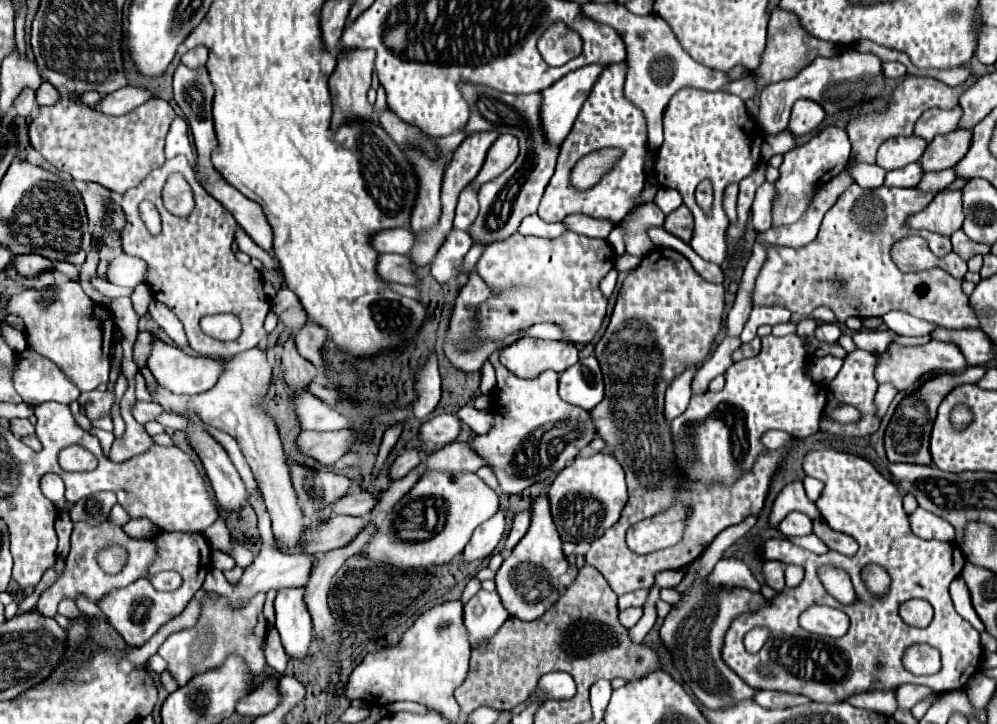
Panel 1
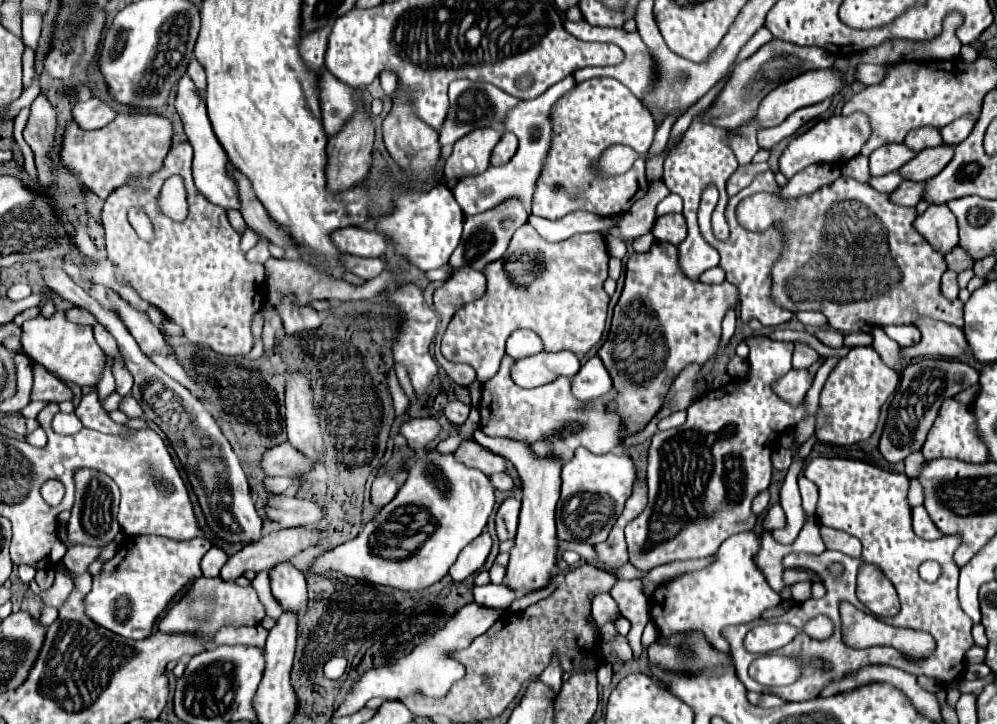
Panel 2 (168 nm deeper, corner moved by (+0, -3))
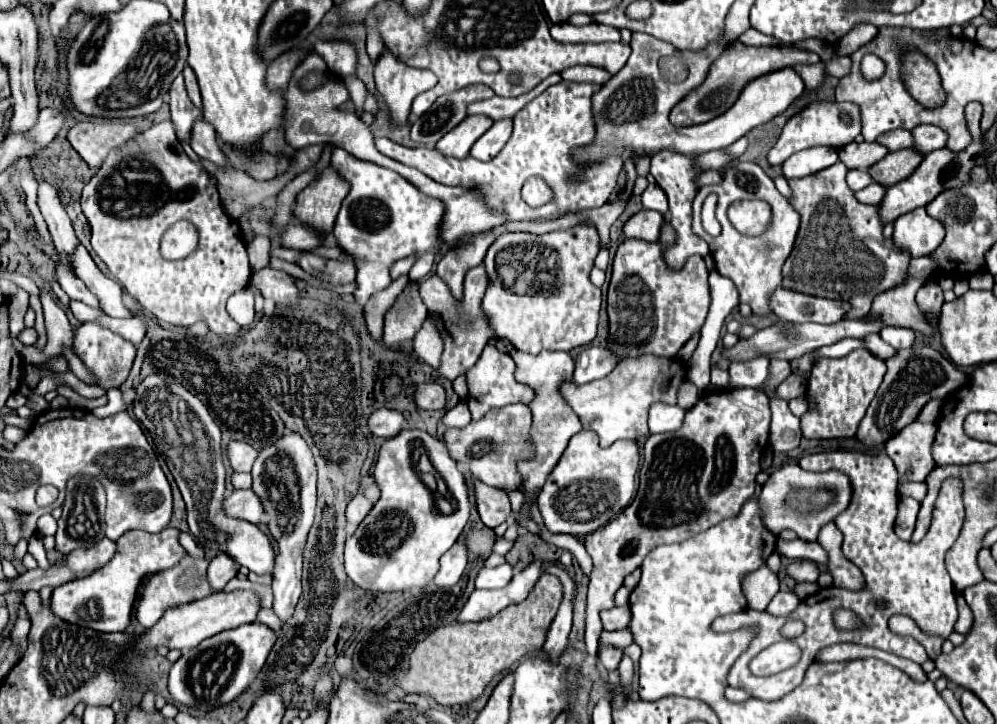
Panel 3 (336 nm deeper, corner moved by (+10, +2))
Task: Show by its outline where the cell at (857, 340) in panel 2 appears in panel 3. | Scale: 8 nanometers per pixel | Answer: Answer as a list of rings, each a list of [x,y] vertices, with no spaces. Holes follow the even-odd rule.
[[[878,333],[866,335],[866,337],[864,337],[864,345],[866,345],[866,349],[868,349],[872,355],[876,355],[876,357],[880,357],[880,359],[888,359],[888,357],[892,357],[892,355],[896,353],[888,343],[884,343],[884,341],[880,339]]]

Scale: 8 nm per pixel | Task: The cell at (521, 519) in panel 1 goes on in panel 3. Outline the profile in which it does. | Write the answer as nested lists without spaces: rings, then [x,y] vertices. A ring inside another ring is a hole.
[[[482,481],[474,483],[474,491],[476,491],[478,513],[480,513],[480,519],[486,527],[494,529],[512,515],[506,491],[496,489],[496,487],[488,487]]]

